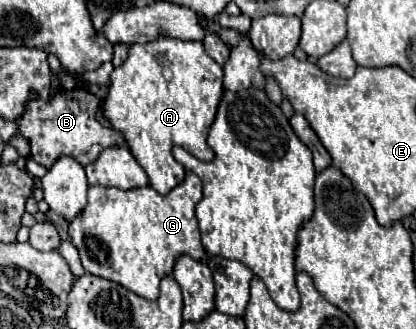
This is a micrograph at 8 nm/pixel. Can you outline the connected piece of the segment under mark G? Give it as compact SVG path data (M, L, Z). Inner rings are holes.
M192 171L188 173L186 181L176 185L168 195L158 195L150 185L146 187L138 187L138 189L116 189L116 187L100 187L100 185L92 185L88 189L88 205L84 207L84 211L68 221L68 235L72 245L78 249L80 259L82 259L82 267L92 273L98 275L102 279L114 281L126 289L130 289L132 293L154 301L158 297L158 285L160 279L164 275L170 275L174 261L180 255L190 255L192 259L198 261L206 261L206 251L202 249L200 243L200 231L198 231L198 221L194 215L194 207L202 197L202 181L192 175Z

